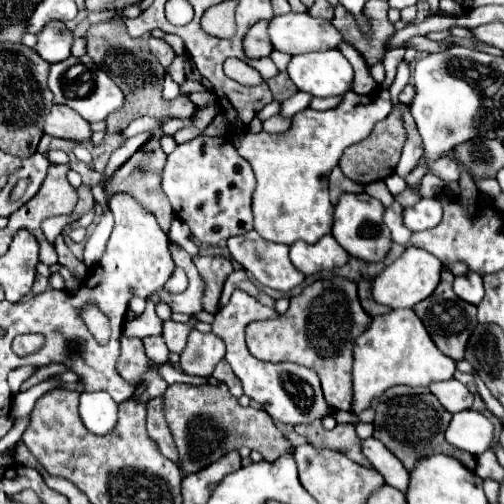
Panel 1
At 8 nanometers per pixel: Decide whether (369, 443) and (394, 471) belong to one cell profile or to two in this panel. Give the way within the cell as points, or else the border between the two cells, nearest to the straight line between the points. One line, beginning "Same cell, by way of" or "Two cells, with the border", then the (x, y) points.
Same cell, by way of (382, 456)

